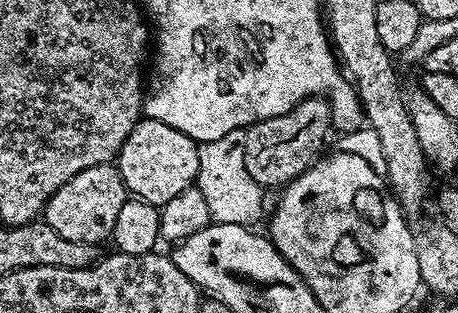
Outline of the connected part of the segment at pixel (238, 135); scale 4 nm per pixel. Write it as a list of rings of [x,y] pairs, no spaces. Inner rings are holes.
[[[233,130],[219,140],[199,143],[200,168],[195,185],[204,195],[213,223],[255,225],[264,208],[263,187],[248,174],[244,161],[244,140],[246,130]]]

